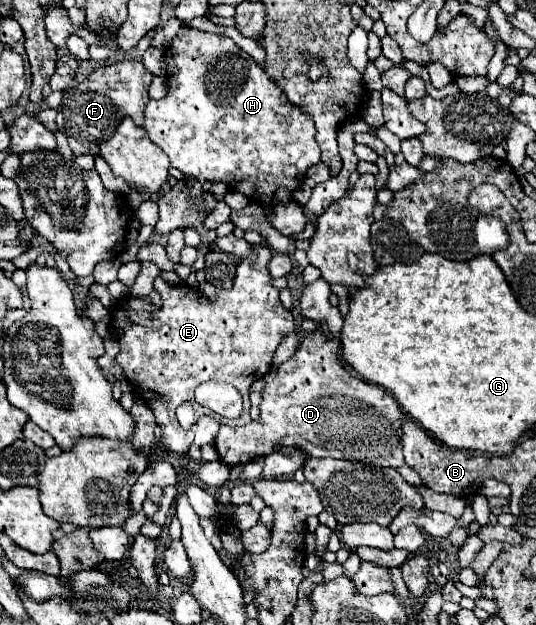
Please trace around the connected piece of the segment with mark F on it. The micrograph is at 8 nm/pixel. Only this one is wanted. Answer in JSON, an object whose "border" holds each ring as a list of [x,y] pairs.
{"border":[[[121,61],[121,63],[103,65],[95,69],[77,87],[65,89],[63,101],[57,107],[57,111],[69,115],[69,119],[57,119],[57,127],[67,137],[71,151],[75,155],[83,155],[83,153],[97,155],[99,145],[113,135],[115,127],[125,115],[133,117],[137,125],[143,125],[143,111],[149,101],[147,89],[151,81],[153,75],[143,67],[141,61]]]}

